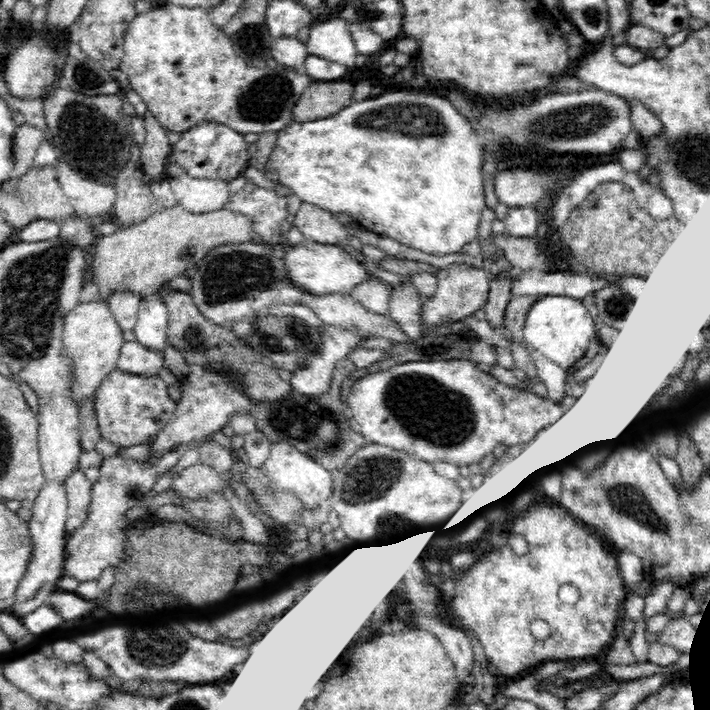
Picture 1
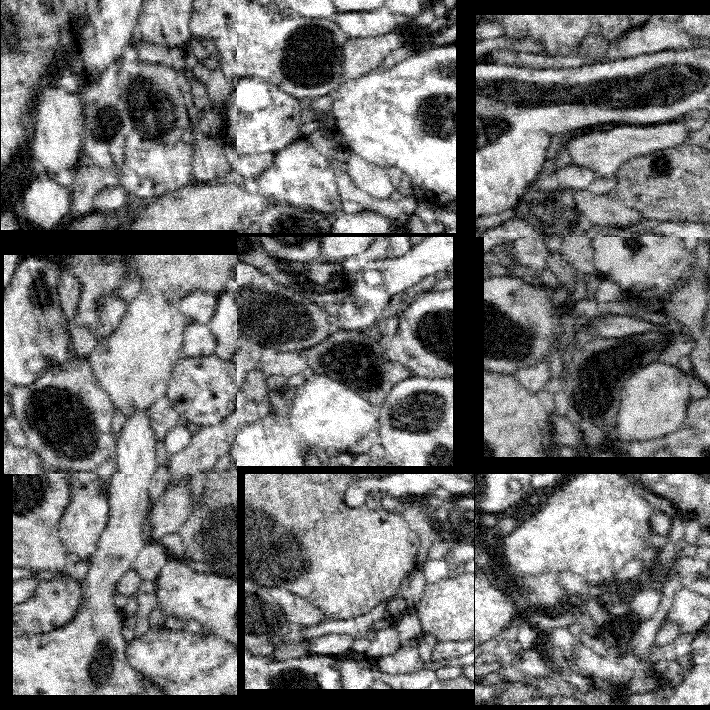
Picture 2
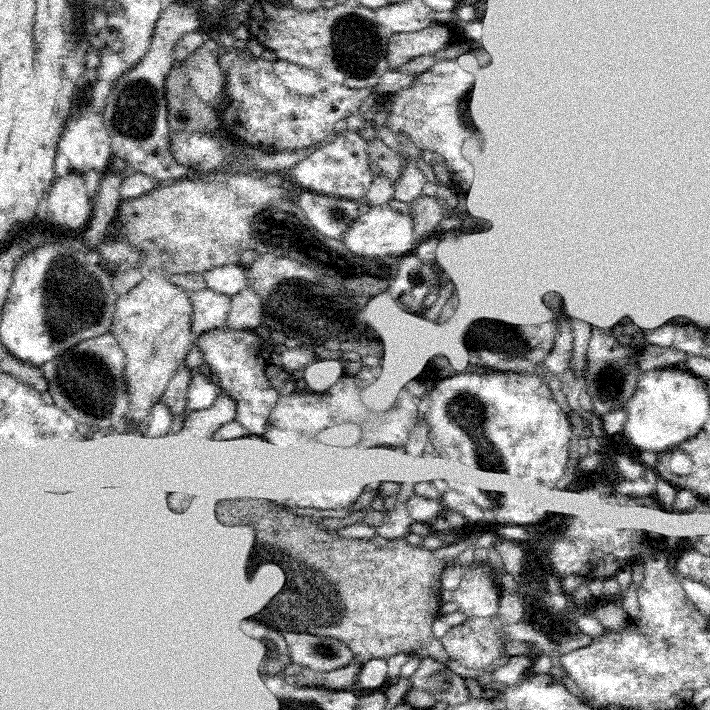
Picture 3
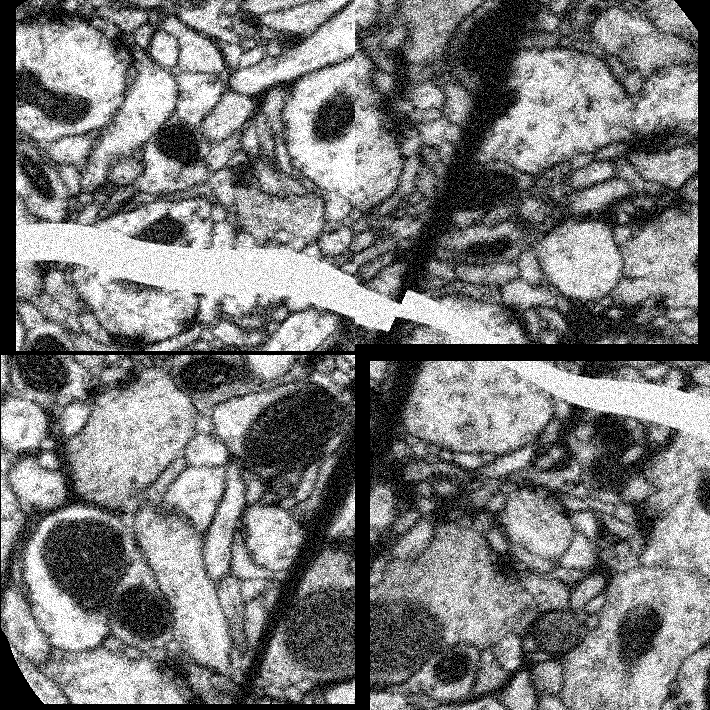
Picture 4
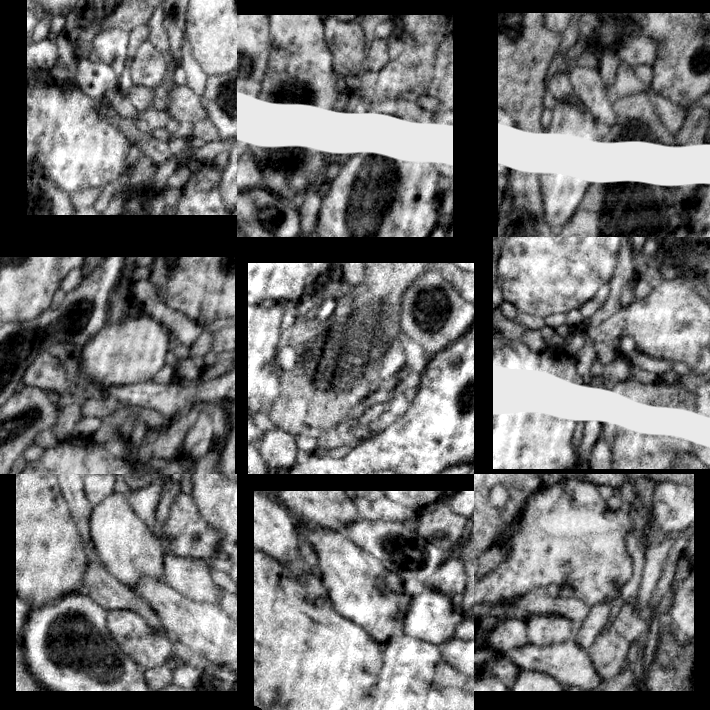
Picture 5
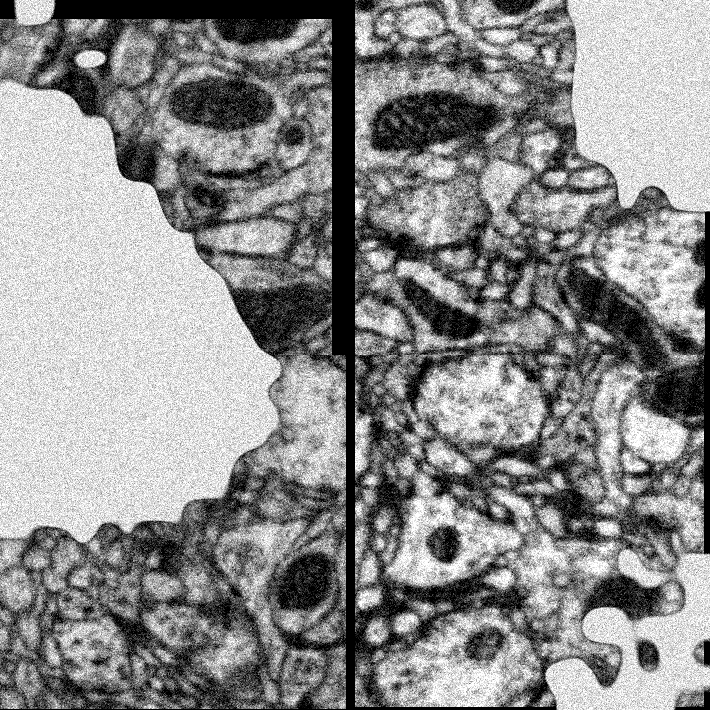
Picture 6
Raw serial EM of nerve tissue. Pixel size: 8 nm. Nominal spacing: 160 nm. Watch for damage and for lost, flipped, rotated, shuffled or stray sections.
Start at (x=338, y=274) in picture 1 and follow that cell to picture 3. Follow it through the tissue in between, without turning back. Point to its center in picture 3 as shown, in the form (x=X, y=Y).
(x=382, y=233)

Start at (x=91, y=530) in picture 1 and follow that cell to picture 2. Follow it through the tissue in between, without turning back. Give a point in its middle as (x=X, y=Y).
(x=169, y=514)

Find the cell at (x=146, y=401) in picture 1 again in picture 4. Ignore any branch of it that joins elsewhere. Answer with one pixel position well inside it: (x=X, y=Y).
(x=275, y=543)

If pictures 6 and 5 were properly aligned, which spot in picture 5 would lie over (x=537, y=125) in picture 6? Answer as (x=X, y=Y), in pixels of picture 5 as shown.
(x=76, y=83)

